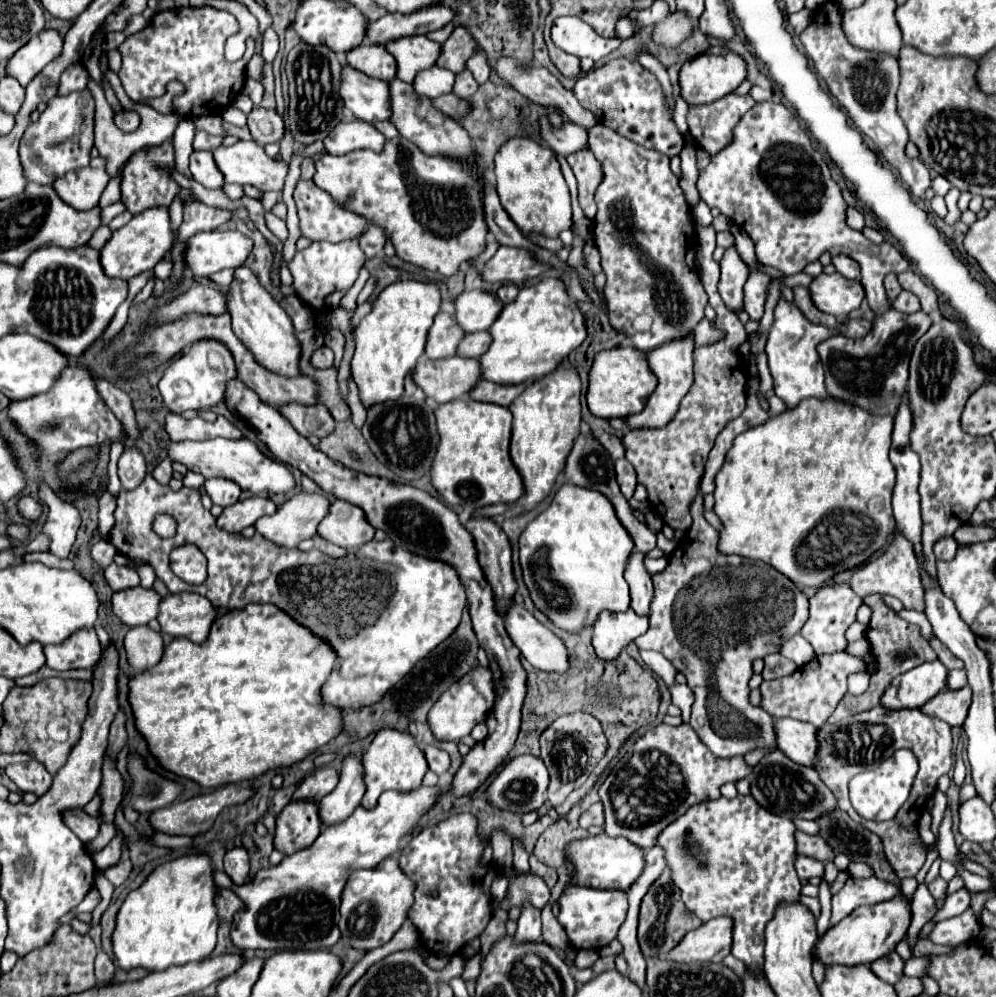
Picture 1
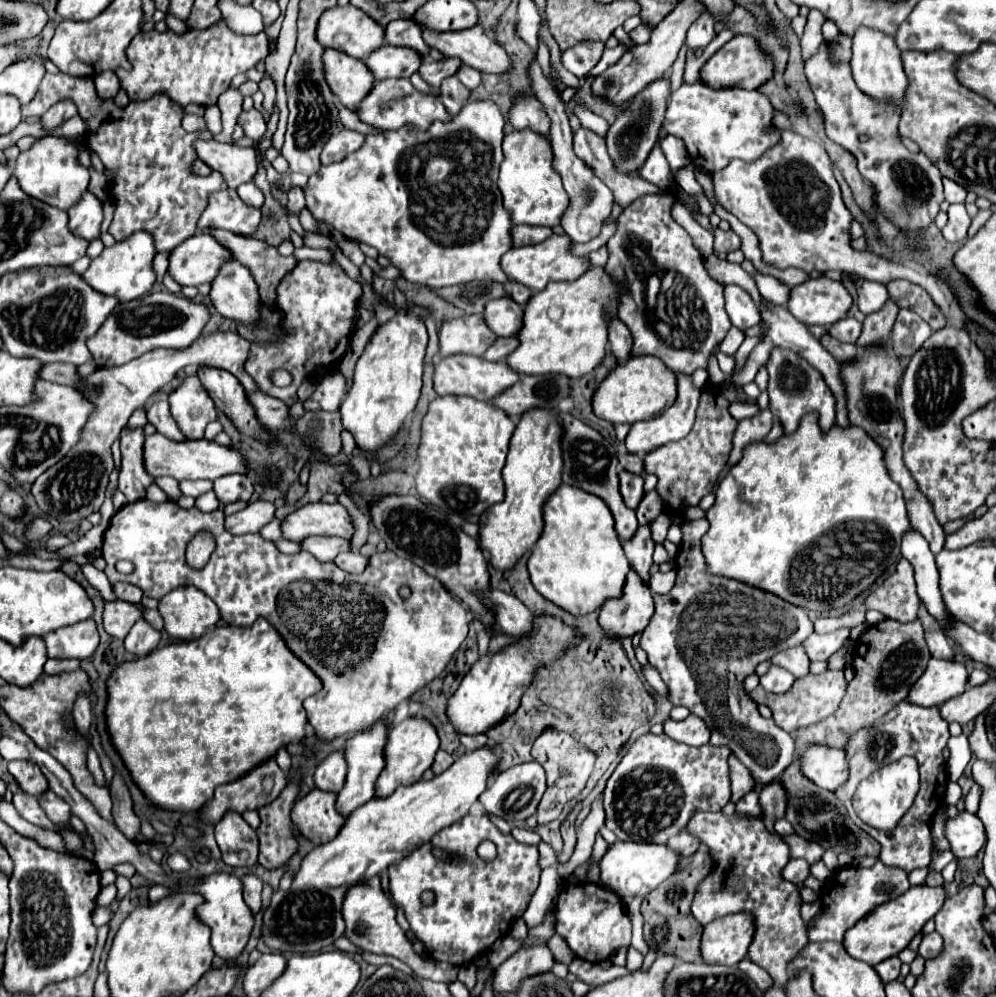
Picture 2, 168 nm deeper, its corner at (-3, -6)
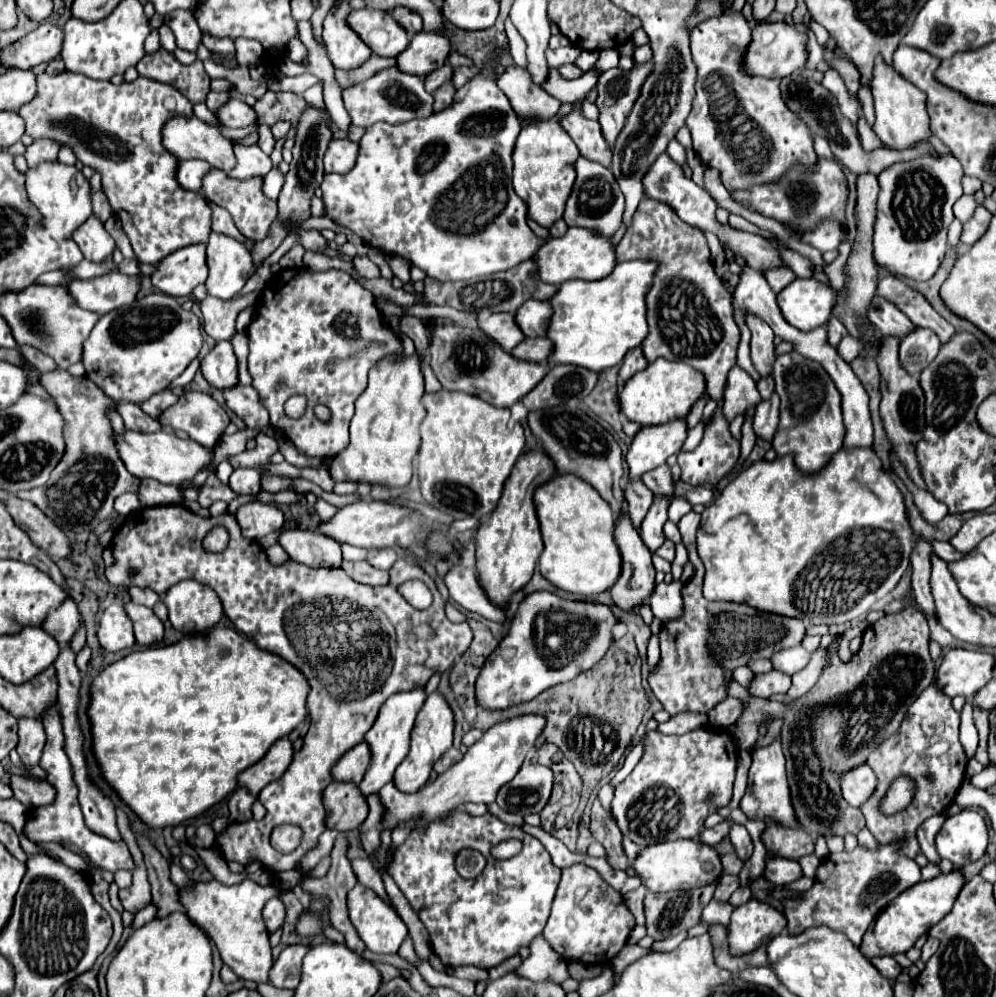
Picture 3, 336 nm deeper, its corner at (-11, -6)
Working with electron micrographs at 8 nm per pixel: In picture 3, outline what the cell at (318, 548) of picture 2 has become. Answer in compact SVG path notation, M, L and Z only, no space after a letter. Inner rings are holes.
M287 530L281 534L279 544L287 550L289 558L305 566L341 566L341 544L331 536L319 534L317 530Z

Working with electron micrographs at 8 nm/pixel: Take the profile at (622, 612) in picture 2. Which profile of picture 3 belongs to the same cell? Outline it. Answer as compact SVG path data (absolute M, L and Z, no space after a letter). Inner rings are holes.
M623 512L623 516L617 518L617 526L615 526L615 540L617 546L621 550L621 558L623 558L623 570L619 576L619 582L611 588L611 598L613 604L617 608L621 608L623 612L635 612L641 608L643 602L649 602L653 590L655 590L655 568L651 564L651 552L647 550L647 546L641 542L637 528L633 528L629 516Z

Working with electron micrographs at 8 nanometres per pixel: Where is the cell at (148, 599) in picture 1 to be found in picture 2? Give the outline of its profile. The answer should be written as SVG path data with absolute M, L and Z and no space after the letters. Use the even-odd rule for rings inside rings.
M117 600L117 602L107 602L103 610L103 628L109 636L113 638L125 638L125 634L131 630L131 626L143 618L141 610L135 608L129 602Z

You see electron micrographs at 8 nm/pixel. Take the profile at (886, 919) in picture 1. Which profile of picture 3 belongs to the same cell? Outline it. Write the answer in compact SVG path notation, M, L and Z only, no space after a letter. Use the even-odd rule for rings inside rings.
M953 870L951 874L941 874L933 880L921 880L915 886L901 892L887 910L879 914L879 918L869 926L867 934L863 936L863 942L859 946L861 954L871 958L879 956L895 956L899 952L907 952L921 934L929 932L931 926L935 926L955 904L955 898L959 896L965 880L959 874L959 870Z

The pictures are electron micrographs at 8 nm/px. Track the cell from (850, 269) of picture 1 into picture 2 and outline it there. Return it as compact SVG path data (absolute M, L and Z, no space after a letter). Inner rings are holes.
M853 276L855 282L857 282L857 306L859 306L859 312L869 316L877 310L883 308L883 304L889 300L889 294L885 290L883 284L879 282L869 282L869 280L863 280L859 276Z

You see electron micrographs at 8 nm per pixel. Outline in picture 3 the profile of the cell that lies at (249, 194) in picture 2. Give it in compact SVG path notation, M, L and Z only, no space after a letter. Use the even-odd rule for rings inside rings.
M271 170L269 174L263 176L263 194L267 194L267 198L277 198L281 186L283 186L283 174L279 170Z

